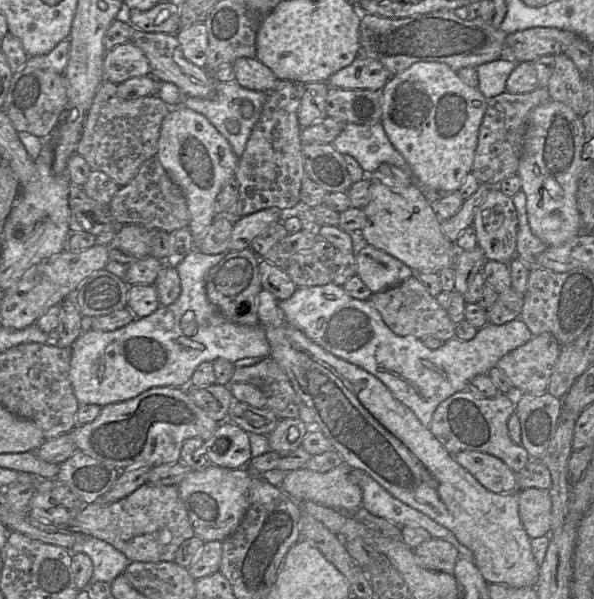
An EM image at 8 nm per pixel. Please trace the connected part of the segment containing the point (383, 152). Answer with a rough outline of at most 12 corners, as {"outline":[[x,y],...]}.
{"outline":[[346,123],[332,144],[368,176],[383,163],[410,172],[382,123]]}

